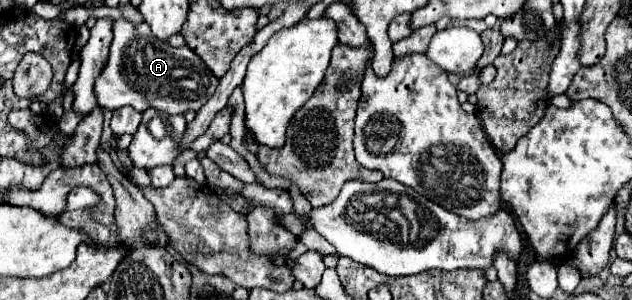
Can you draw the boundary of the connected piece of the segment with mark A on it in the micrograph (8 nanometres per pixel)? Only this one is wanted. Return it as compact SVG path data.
M119 19L113 25L113 45L107 61L107 69L95 81L97 103L109 111L121 107L133 107L143 113L151 107L169 115L183 115L187 111L199 111L215 93L219 79L211 75L211 69L189 49L171 47L151 37L147 23L135 27L133 23Z

